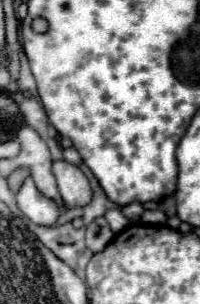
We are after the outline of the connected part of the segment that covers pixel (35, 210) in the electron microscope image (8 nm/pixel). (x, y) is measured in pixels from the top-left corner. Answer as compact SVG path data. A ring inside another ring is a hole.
M25 179L25 183L21 185L21 189L17 193L17 207L33 223L45 225L45 227L55 225L57 217L59 217L59 209L55 207L55 203L49 201L47 197L43 197L31 179Z

